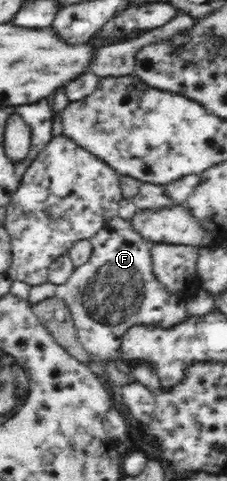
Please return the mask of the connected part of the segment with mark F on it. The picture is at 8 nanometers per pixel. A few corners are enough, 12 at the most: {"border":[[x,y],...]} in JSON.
{"border":[[111,218],[54,296],[86,354],[115,361],[134,324],[170,327],[185,298],[151,245]]}

